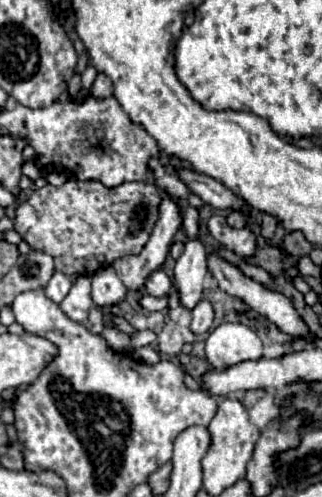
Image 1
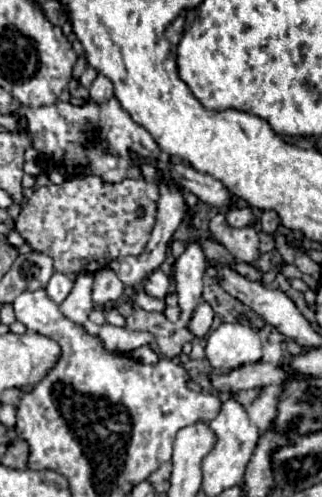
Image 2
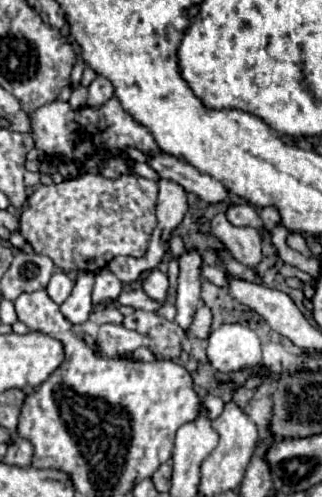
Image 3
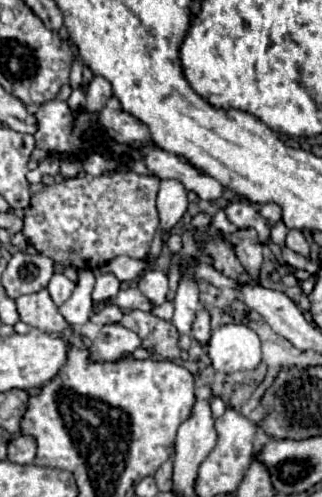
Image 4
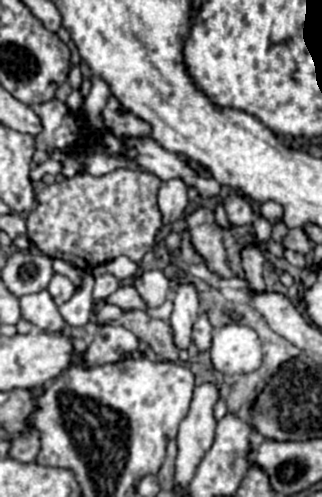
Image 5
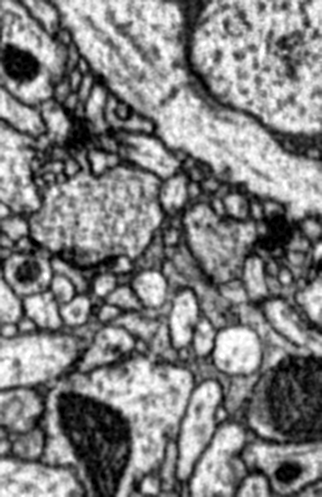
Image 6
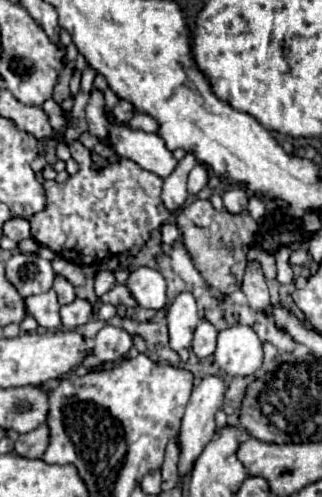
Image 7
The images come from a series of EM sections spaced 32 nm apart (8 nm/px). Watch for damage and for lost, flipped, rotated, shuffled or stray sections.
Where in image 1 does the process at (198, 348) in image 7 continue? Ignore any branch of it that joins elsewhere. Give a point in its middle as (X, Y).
(203, 315)

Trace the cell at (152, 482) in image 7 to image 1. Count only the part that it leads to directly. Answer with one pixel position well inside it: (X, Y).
(142, 496)

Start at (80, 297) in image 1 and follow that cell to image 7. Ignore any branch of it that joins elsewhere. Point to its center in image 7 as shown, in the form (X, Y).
(77, 314)

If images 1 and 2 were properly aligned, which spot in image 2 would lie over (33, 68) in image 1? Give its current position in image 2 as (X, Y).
(33, 68)

